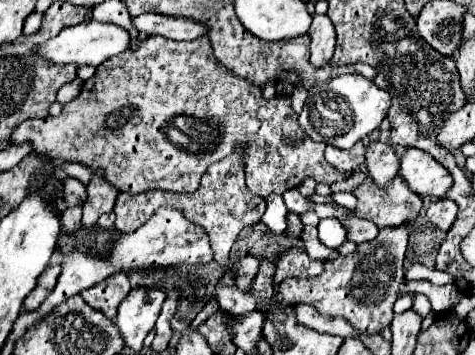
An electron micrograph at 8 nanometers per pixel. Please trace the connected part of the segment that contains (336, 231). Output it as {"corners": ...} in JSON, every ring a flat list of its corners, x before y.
{"corners":[[335,217,329,219,321,219,319,225,319,241,331,249,337,249,347,237,345,237,345,229,341,227,341,223]]}

